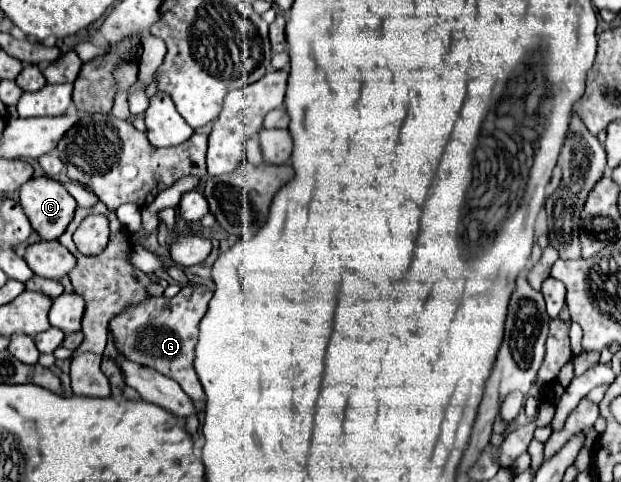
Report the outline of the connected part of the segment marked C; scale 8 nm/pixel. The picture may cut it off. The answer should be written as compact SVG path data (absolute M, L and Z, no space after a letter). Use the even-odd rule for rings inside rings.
M33 177L21 187L21 207L43 241L59 239L71 223L77 201L49 177Z

